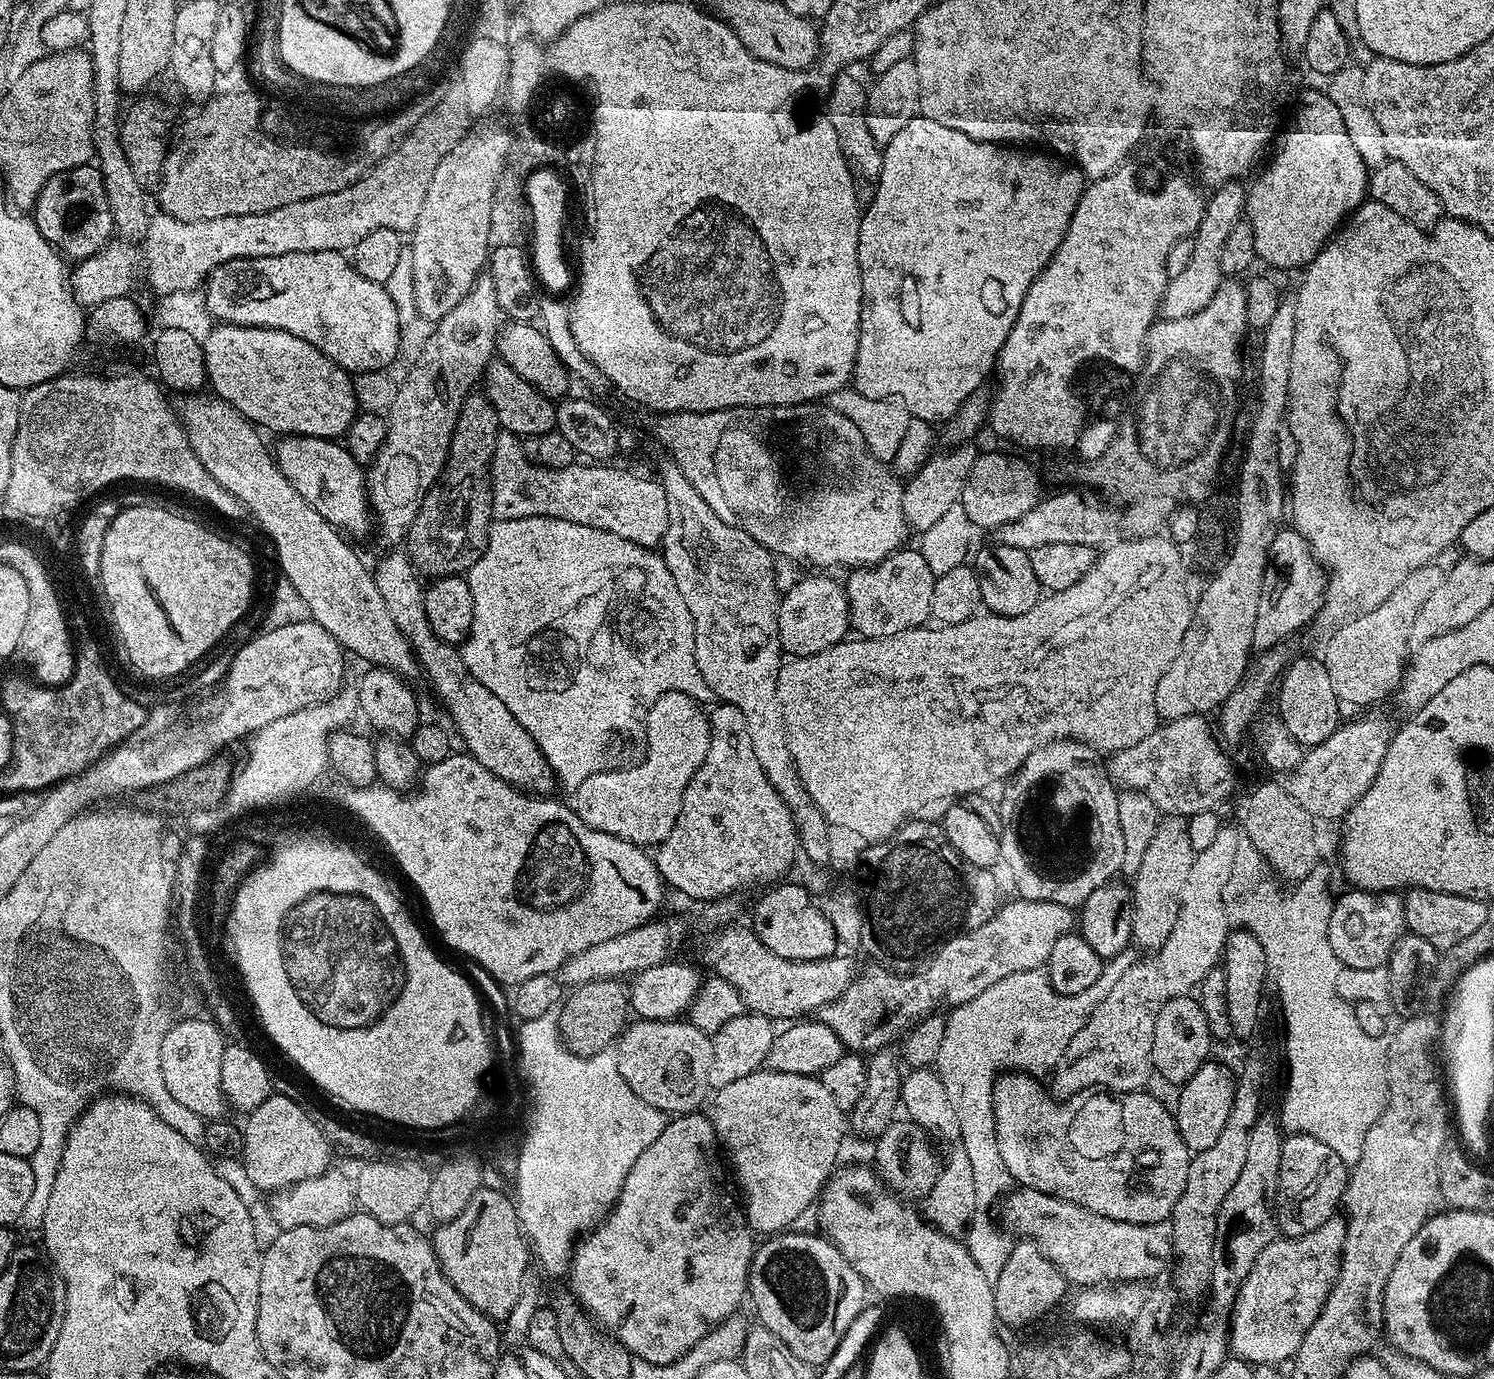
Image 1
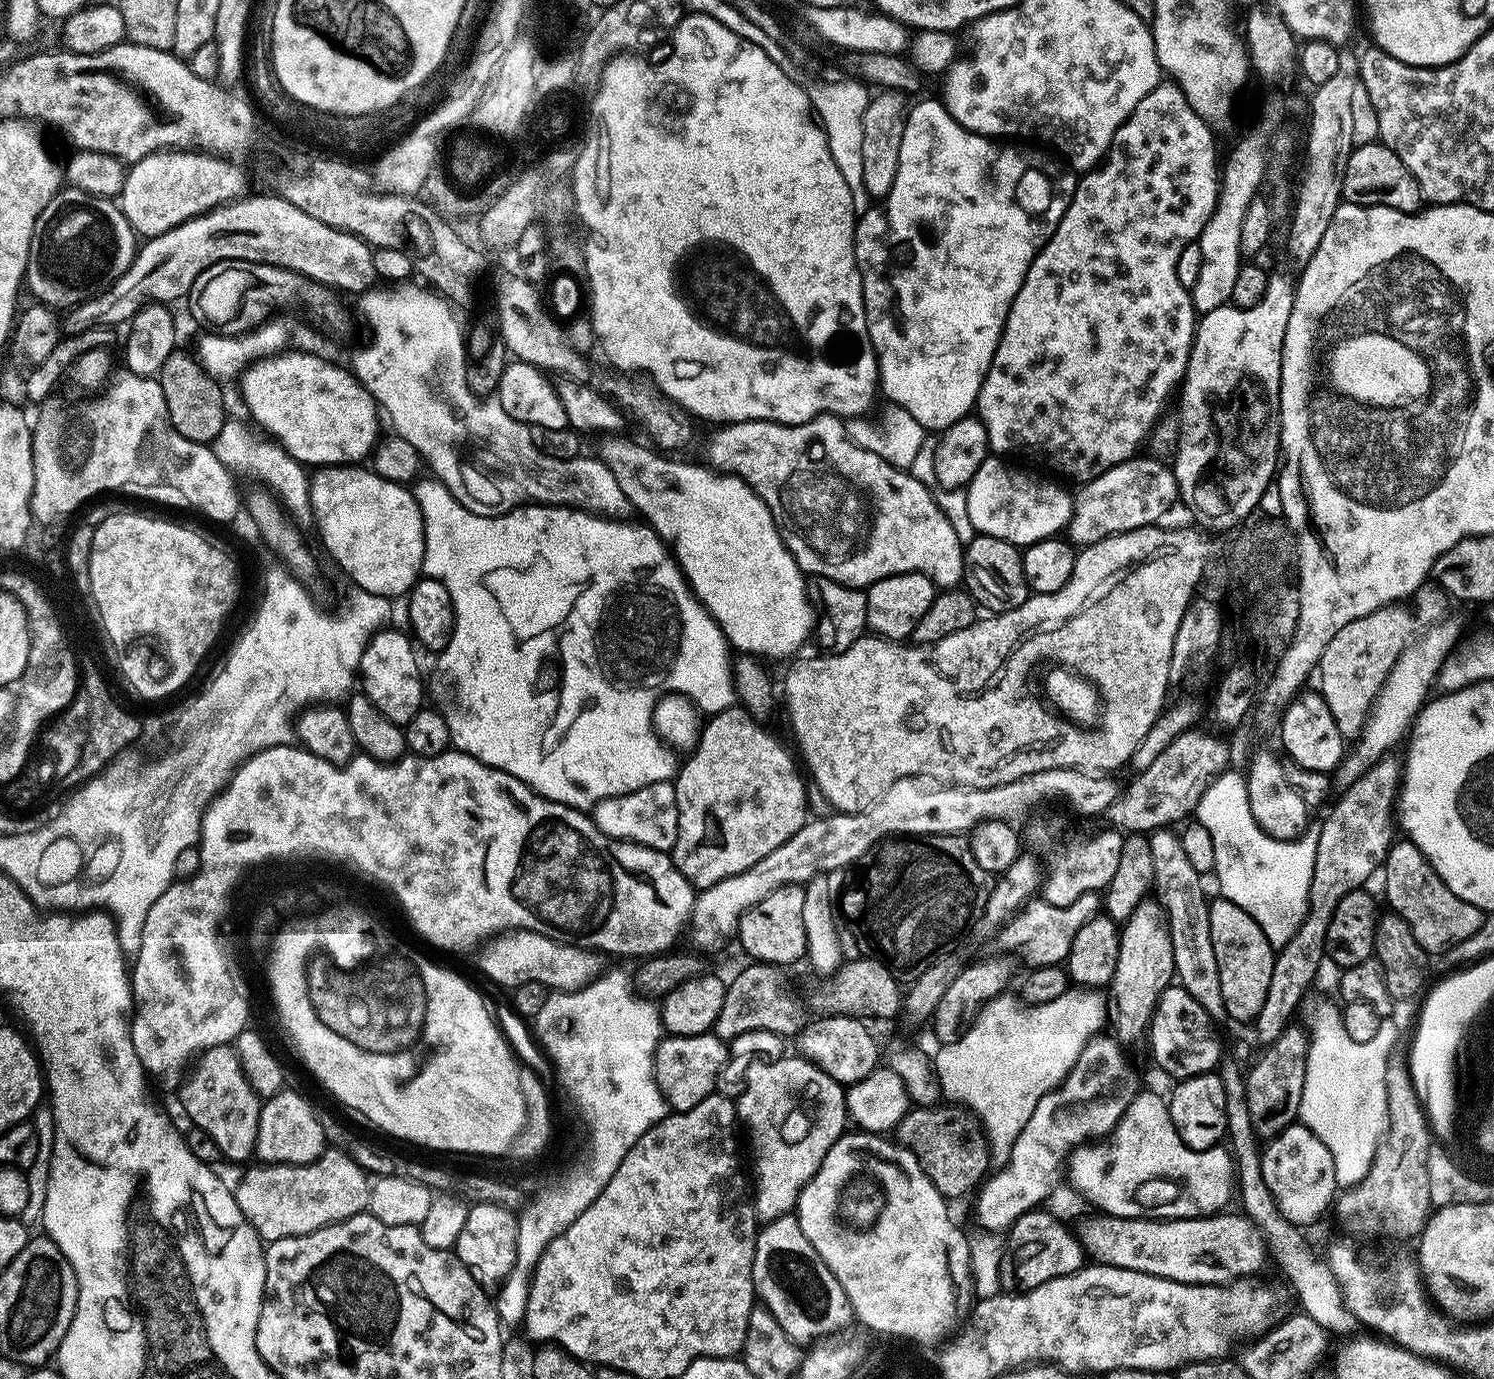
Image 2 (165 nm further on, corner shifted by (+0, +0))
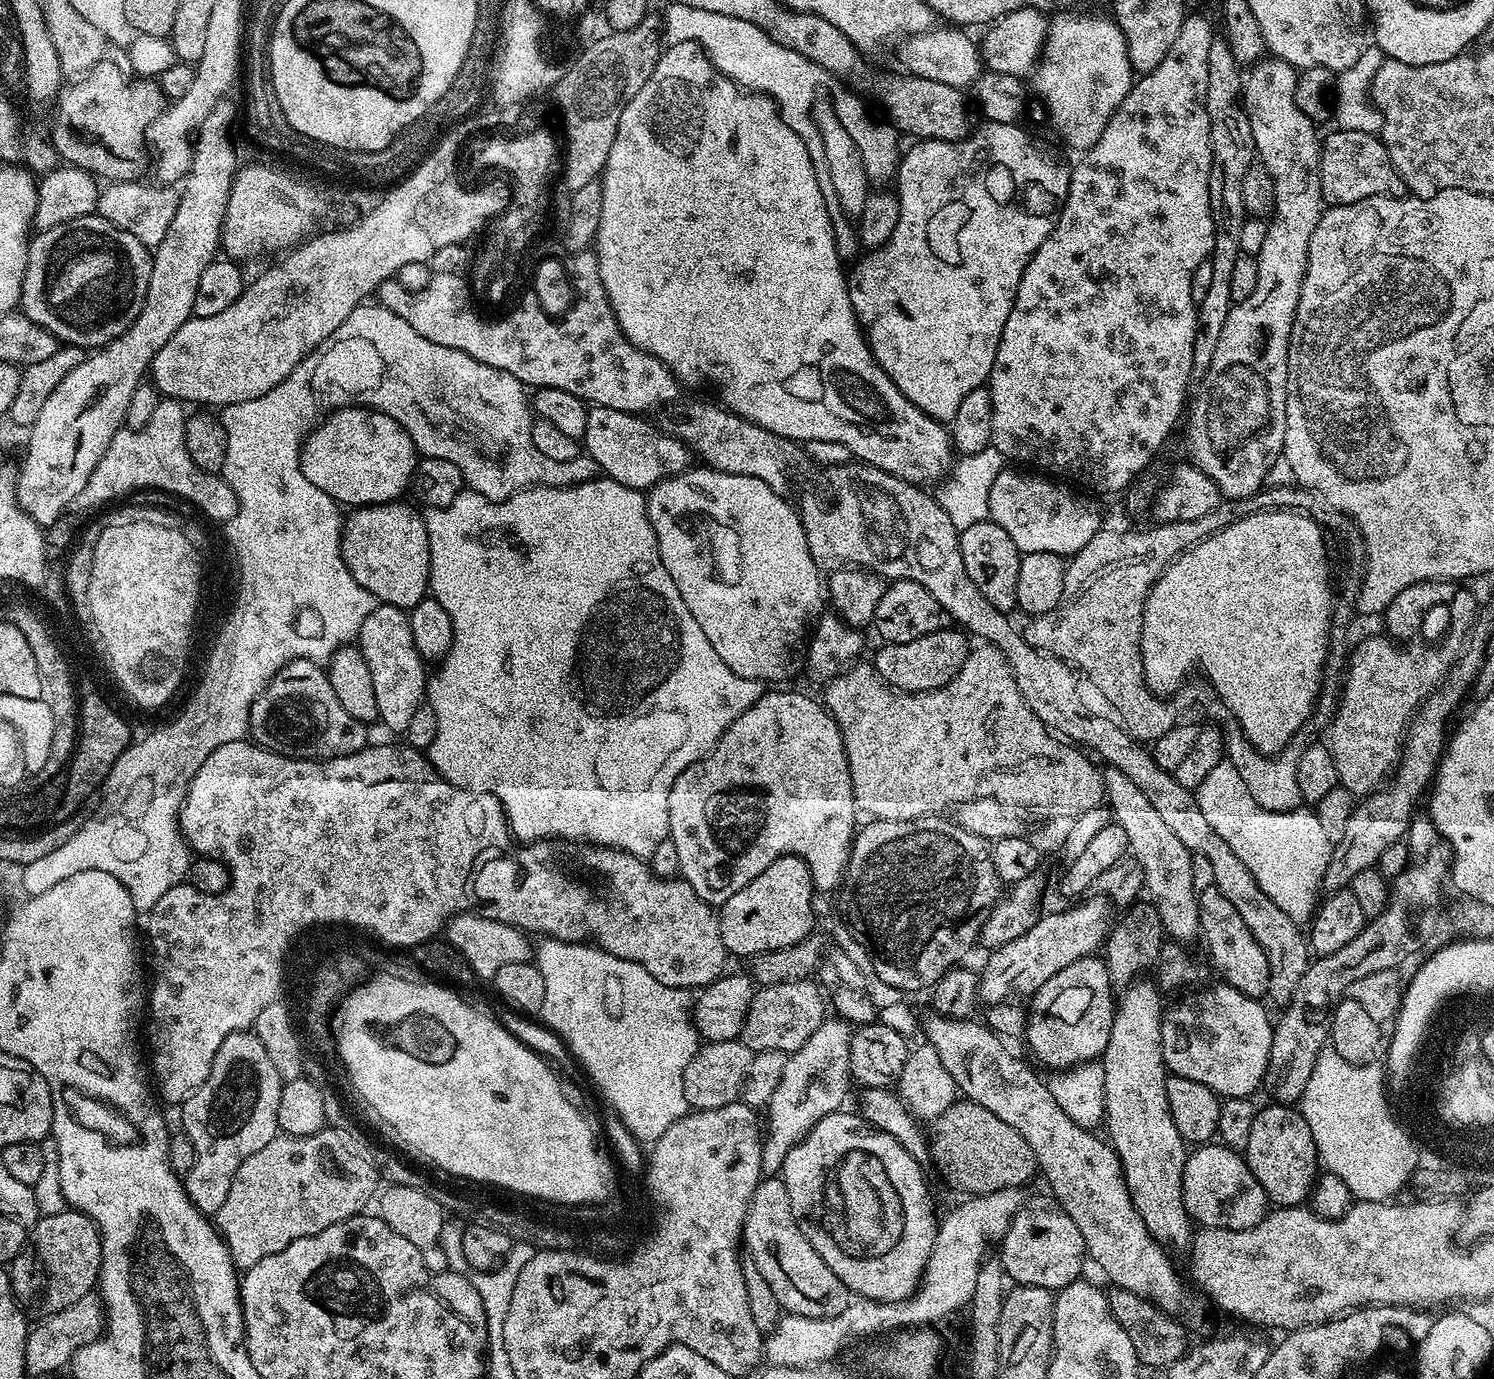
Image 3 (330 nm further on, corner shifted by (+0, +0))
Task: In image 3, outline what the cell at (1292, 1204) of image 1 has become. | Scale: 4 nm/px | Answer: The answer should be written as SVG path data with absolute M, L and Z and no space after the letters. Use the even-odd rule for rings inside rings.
M1269 1103L1269 1108L1261 1107L1253 1118L1250 1128L1249 1142L1247 1142L1242 1155L1247 1160L1254 1178L1266 1190L1269 1201L1281 1208L1294 1208L1303 1205L1312 1195L1313 1187L1318 1179L1318 1157L1314 1134L1310 1134L1310 1126L1306 1122L1303 1112L1286 1104Z

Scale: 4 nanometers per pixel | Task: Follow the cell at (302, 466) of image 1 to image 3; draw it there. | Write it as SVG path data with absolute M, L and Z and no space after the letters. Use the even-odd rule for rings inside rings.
M404 503L352 508L342 524L340 549L358 586L370 590L372 597L381 604L410 610L429 595L430 542L423 515Z

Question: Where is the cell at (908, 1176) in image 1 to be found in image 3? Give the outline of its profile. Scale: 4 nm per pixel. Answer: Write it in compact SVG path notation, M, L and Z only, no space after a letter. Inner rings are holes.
M957 1099L950 1110L931 1121L927 1137L931 1163L936 1163L945 1182L962 1194L983 1194L1003 1188L1020 1190L1038 1172L1026 1138L1014 1126L1002 1122L998 1114L990 1114L986 1106L978 1106L973 1100Z

